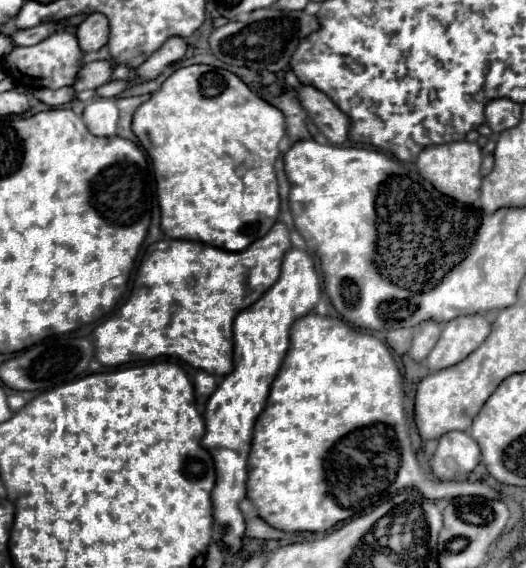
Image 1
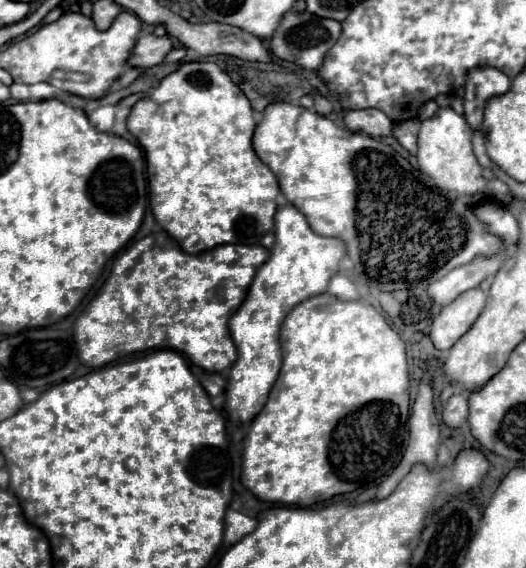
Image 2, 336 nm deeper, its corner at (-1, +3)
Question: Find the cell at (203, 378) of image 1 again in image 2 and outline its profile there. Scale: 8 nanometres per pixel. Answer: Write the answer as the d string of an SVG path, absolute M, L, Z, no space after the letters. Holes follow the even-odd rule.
M207 373L207 375L203 375L201 377L201 385L205 387L205 391L211 397L217 397L219 393L225 391L225 379L219 373Z

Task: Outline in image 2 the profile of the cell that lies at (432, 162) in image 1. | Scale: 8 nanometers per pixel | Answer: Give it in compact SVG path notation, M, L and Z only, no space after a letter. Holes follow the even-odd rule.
M439 107L433 117L421 121L417 161L419 169L427 173L435 181L435 185L445 191L455 191L459 195L485 193L487 181L483 177L483 167L477 163L471 147L471 129L465 119L451 107Z

